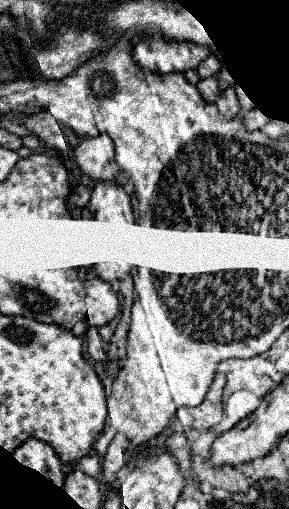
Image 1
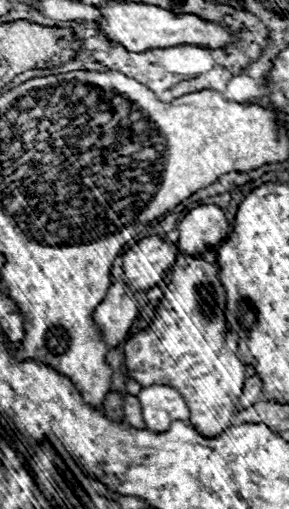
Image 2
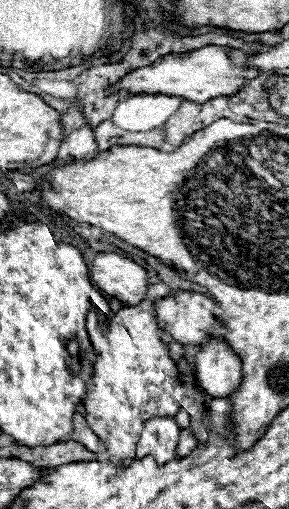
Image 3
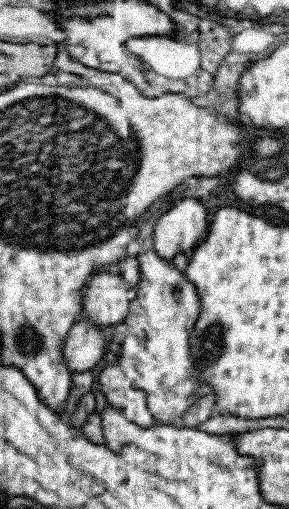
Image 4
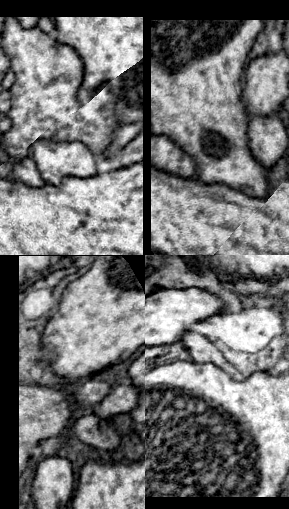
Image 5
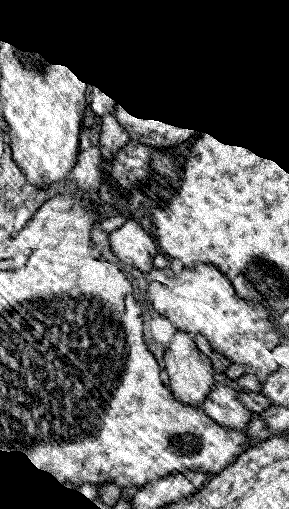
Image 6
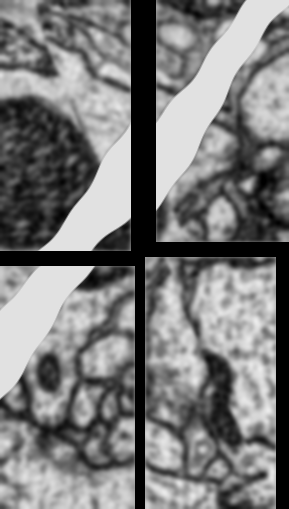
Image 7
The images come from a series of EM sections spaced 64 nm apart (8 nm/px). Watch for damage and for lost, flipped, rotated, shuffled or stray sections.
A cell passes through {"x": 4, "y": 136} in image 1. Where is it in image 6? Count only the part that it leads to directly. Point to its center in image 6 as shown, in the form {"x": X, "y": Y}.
{"x": 280, "y": 419}

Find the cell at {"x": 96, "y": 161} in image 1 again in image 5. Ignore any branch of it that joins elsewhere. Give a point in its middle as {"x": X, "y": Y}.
{"x": 268, "y": 138}

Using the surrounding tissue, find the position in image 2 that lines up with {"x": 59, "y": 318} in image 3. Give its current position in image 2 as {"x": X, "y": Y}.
{"x": 257, "y": 292}

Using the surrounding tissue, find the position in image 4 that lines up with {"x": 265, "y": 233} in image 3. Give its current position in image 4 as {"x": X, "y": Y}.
{"x": 49, "y": 188}

